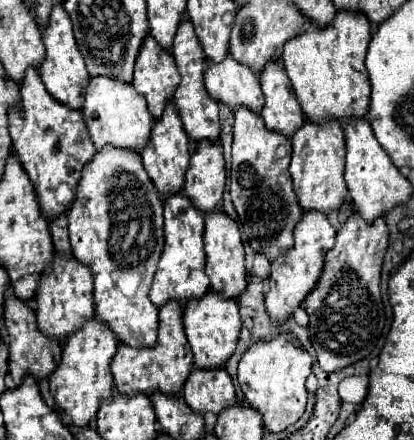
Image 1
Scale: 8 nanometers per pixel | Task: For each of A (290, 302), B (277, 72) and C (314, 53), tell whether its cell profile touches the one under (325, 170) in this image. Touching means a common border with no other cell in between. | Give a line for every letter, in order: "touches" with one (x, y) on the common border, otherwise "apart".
A: touches (315, 211)
B: touches (298, 129)
C: touches (324, 121)

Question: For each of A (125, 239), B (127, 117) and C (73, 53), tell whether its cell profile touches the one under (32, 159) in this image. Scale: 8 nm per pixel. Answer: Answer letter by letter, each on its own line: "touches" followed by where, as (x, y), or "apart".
A: touches (84, 167)
B: touches (88, 131)
C: touches (53, 96)

